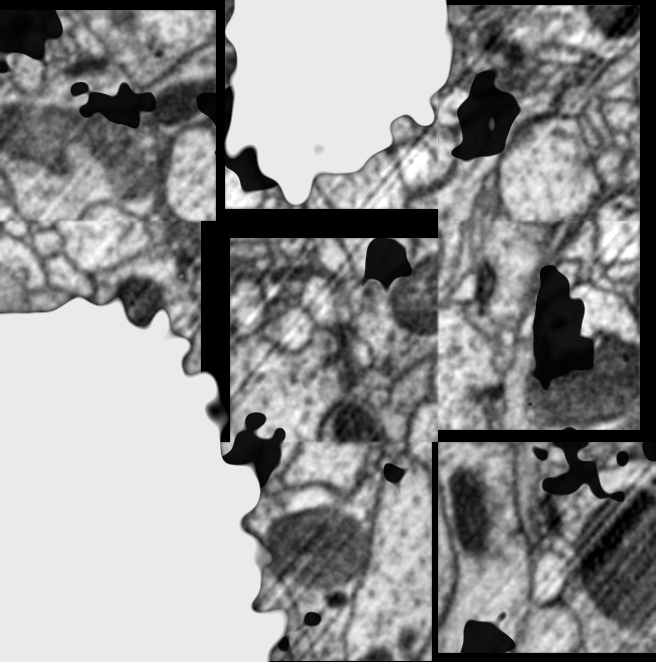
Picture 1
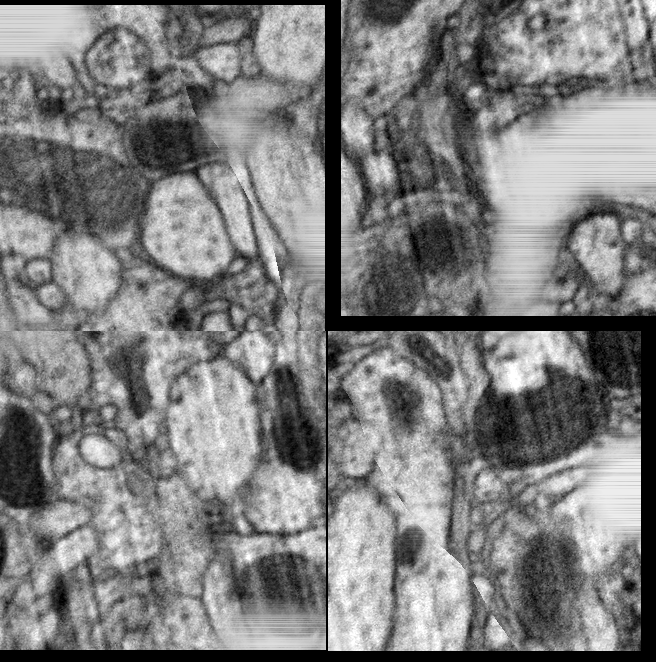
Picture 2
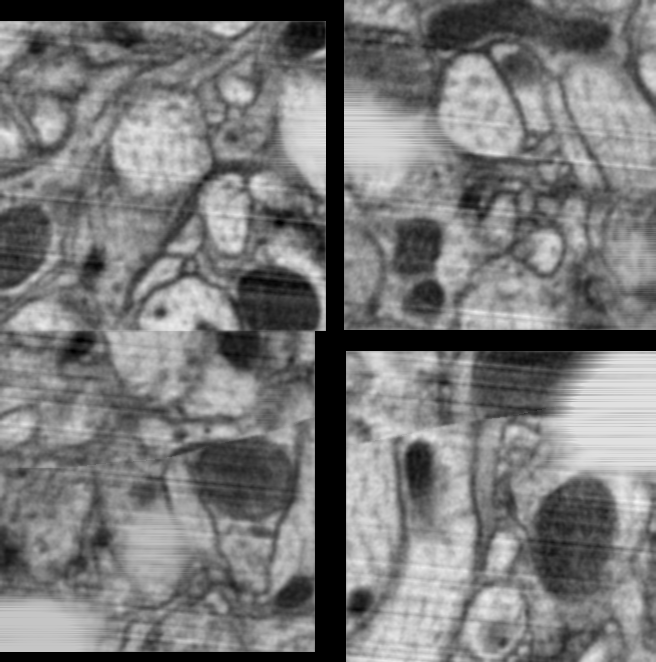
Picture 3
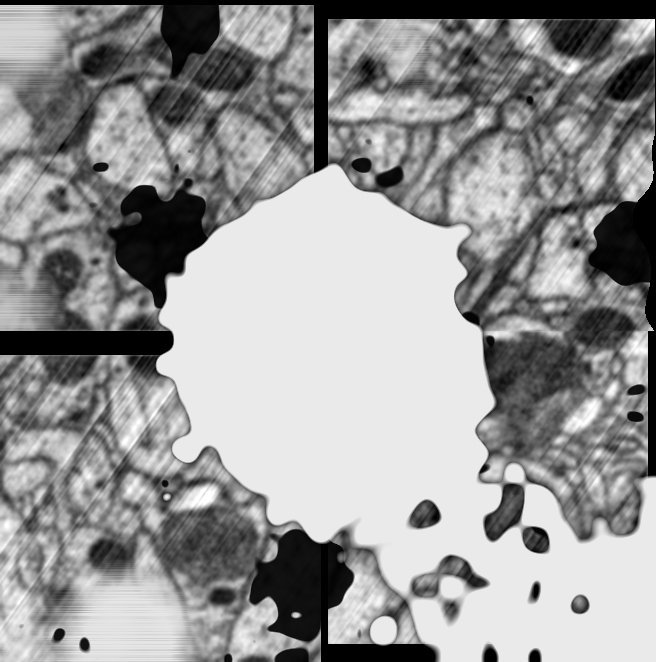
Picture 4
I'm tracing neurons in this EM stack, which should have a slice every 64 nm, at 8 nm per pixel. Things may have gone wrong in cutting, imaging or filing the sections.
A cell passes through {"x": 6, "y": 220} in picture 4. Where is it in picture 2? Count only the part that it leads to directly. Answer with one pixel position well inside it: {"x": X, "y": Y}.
{"x": 89, "y": 272}

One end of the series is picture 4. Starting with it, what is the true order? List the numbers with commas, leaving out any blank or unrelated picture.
4, 1, 3, 2

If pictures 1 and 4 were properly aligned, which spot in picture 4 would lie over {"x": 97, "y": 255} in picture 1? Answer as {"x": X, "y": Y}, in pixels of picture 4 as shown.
{"x": 24, "y": 220}

